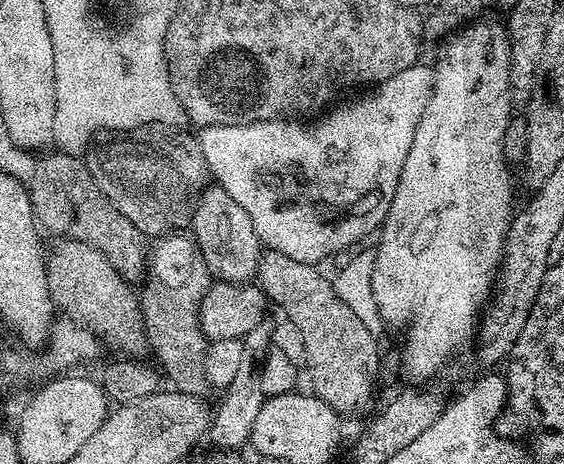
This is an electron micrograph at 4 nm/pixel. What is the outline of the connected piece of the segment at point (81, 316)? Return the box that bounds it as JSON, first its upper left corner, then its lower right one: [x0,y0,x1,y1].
[46,239,147,357]

